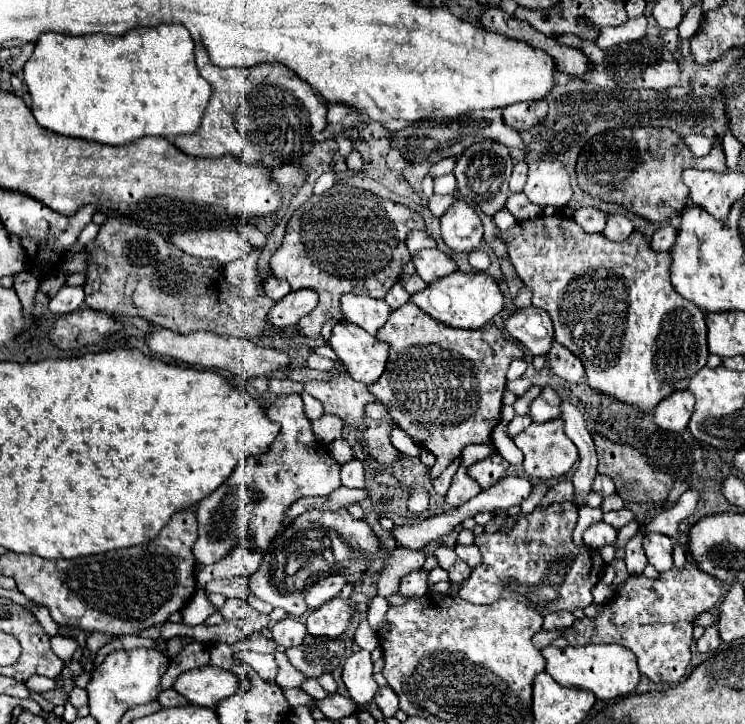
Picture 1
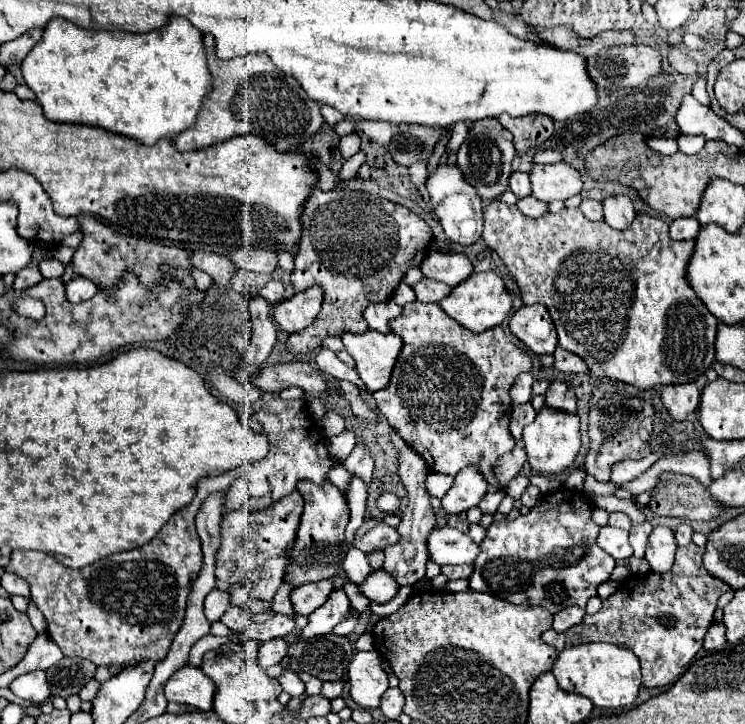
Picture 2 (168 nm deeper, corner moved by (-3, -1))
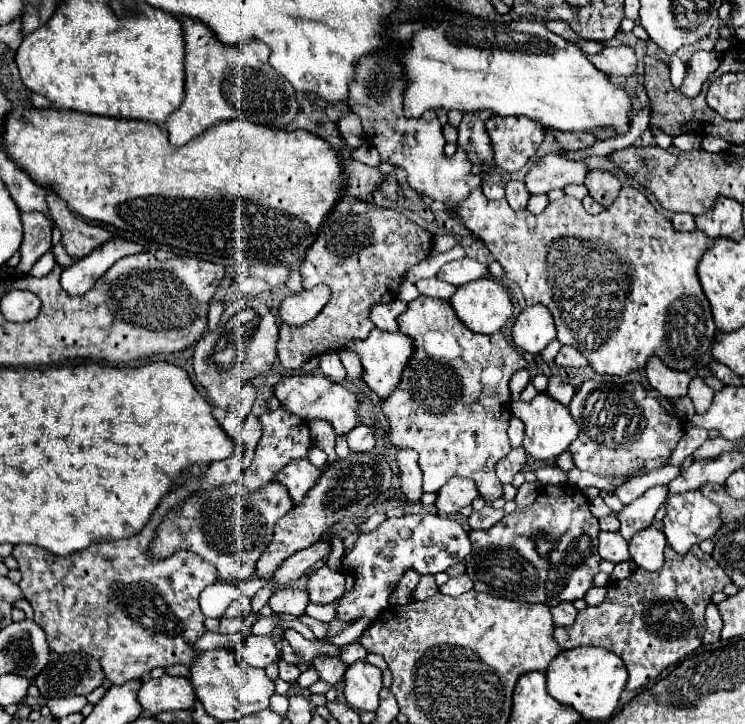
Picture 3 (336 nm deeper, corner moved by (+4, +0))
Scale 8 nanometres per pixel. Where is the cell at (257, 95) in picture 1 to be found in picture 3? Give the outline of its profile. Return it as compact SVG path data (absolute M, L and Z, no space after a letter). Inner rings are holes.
M175 16L179 18L183 26L183 36L185 36L185 100L183 104L167 118L167 130L169 130L169 140L173 146L183 146L195 136L203 134L209 126L221 122L221 120L231 120L231 118L245 118L255 124L271 126L271 128L285 128L297 114L299 106L295 102L295 90L293 86L277 74L269 66L269 48L261 40L251 40L245 46L227 46L217 40L213 30L205 26L199 20L193 20L189 16Z

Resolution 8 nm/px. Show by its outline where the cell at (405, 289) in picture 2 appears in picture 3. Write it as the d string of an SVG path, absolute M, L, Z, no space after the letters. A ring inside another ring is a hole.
M403 280L403 282L401 282L401 288L399 288L399 298L401 298L403 302L411 302L411 300L419 298L419 290L417 290L417 286L411 284L409 280Z

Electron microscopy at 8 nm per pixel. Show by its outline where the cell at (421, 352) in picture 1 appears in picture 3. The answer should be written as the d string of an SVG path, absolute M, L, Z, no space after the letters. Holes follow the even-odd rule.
M419 296L417 300L409 302L409 308L399 316L399 330L401 330L403 334L407 334L409 338L413 338L413 342L415 342L415 354L413 354L413 358L411 358L411 362L409 362L409 368L403 372L403 380L401 380L401 384L397 386L397 390L395 390L389 398L383 400L383 414L385 414L385 418L387 418L389 424L391 424L391 432L389 432L391 444L395 444L397 448L411 448L411 450L417 450L417 452L419 452L419 468L421 468L421 472L423 472L423 492L437 492L449 478L459 476L459 478L469 478L469 480L473 480L475 486L477 486L477 490L479 490L479 494L481 494L481 498L483 498L485 502L493 502L493 500L501 498L501 496L503 496L503 490L501 490L499 478L495 476L495 464L497 464L501 458L505 458L505 454L509 454L509 450L511 450L511 444L509 444L509 438L507 438L507 428L509 428L509 418L511 418L511 408L509 408L509 404L511 404L511 398L509 398L509 396L511 396L511 394L509 394L509 378L513 376L513 372L525 368L523 356L519 354L517 348L513 348L513 346L505 340L505 336L503 336L501 332L489 334L489 336L471 332L471 330L457 318L457 314L455 314L455 310L451 308L451 304L449 304L447 300L439 300L439 298Z

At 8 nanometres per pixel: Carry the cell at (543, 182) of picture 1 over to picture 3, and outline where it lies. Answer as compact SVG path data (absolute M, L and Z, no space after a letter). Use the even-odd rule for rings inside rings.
M547 154L533 162L525 176L525 186L531 194L547 194L553 188L567 184L583 184L587 164L583 160L569 160L561 154Z

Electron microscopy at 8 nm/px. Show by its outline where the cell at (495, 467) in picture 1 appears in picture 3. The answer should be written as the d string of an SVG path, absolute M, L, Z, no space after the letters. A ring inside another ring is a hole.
M521 446L519 448L513 448L503 460L497 462L497 478L503 484L511 482L513 476L517 472L521 472L525 464L527 464L527 452L525 452L525 448L521 448Z

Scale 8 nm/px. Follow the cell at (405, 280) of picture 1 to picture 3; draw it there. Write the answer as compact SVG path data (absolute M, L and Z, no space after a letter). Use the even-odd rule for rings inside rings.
M429 278L429 280L419 280L417 282L417 288L421 294L425 296L433 296L433 298L443 298L443 300L449 300L453 294L455 294L455 286L439 280L439 278Z

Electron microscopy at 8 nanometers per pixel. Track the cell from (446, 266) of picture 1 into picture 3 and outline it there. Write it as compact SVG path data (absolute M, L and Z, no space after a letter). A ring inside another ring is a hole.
M463 258L463 260L455 260L455 262L449 262L445 264L441 270L439 270L439 278L453 284L453 286L463 286L467 282L473 282L473 280L479 280L479 278L485 278L489 274L489 266L487 264L481 264L473 258Z

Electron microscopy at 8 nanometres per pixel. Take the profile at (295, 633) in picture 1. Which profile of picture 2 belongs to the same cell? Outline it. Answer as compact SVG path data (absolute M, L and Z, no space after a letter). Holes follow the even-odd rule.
M270 639L270 641L262 643L262 647L258 651L258 665L262 669L268 669L270 665L280 663L288 655L288 647L290 647L288 639Z

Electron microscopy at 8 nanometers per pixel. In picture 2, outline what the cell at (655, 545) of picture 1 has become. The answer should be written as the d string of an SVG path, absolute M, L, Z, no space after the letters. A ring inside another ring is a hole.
M654 527L646 547L646 561L650 563L652 571L656 573L670 571L674 563L674 551L676 551L674 531L668 527Z

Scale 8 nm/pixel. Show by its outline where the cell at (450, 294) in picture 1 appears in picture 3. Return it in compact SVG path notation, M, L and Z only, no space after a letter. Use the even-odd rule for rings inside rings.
M493 278L463 284L449 302L459 320L477 334L499 332L513 314L509 292Z

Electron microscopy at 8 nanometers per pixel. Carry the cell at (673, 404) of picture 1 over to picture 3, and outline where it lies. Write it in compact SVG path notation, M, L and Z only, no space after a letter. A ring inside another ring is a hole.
M657 356L651 358L651 362L645 364L645 374L649 384L667 398L681 398L687 394L687 386L691 382L691 378L685 372L679 370L671 370L669 366L663 364L663 360L659 360Z

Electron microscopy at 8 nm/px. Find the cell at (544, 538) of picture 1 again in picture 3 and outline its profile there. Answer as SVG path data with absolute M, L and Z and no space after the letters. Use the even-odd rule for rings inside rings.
M557 484L547 486L547 498L541 496L529 508L517 508L507 514L489 530L471 530L469 540L473 544L465 558L467 576L475 582L477 592L485 592L497 598L519 600L519 602L541 602L547 606L557 606L559 602L571 602L583 598L593 586L593 576L599 572L599 554L595 554L595 542L599 534L599 522L589 510L589 500L583 490Z

